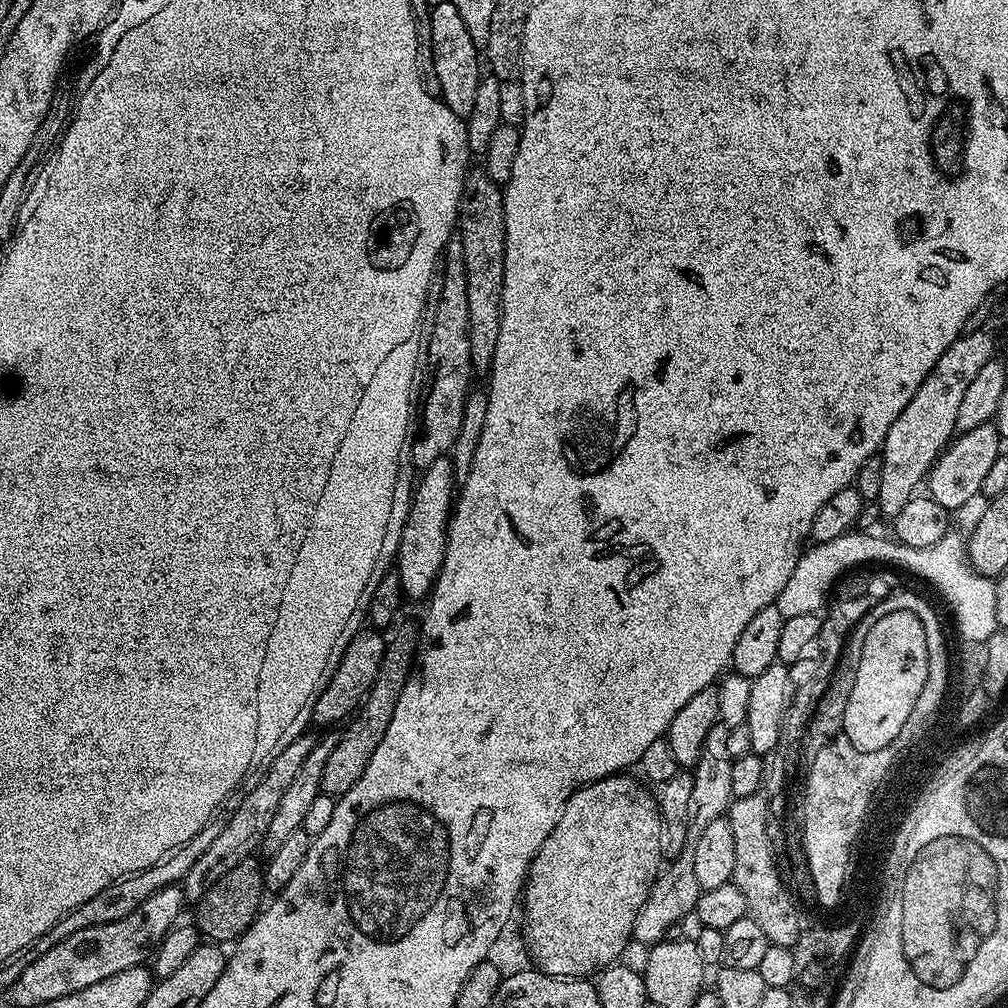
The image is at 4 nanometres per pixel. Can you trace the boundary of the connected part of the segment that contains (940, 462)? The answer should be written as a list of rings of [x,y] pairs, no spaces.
[[[995,423],[974,426],[974,430],[959,433],[952,443],[937,456],[926,477],[926,492],[938,506],[949,510],[964,508],[975,496],[982,493],[982,482],[986,482],[986,473],[1002,455],[1002,441]]]

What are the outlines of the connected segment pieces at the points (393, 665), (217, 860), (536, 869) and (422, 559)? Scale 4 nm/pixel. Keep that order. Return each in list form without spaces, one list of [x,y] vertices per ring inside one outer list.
[[[396,636],[384,645],[382,662],[378,666],[378,674],[374,678],[374,686],[370,686],[367,696],[358,711],[347,721],[344,733],[339,733],[334,750],[330,750],[330,758],[326,758],[326,766],[322,770],[320,790],[323,795],[342,797],[362,778],[362,770],[370,766],[370,758],[374,758],[374,750],[378,750],[378,742],[386,738],[386,726],[390,726],[390,718],[394,718],[394,706],[398,706],[398,698],[406,686],[408,677],[418,660],[418,640],[412,636]]]
[[[305,732],[298,739],[289,741],[286,749],[274,758],[274,762],[270,764],[263,779],[260,780],[260,784],[246,796],[238,810],[230,816],[226,828],[218,834],[217,838],[214,838],[213,844],[204,851],[202,858],[198,858],[198,862],[194,862],[194,866],[190,866],[190,870],[184,875],[182,887],[185,901],[198,902],[201,900],[206,894],[206,890],[210,890],[210,886],[214,886],[214,882],[218,882],[218,878],[222,878],[222,874],[234,870],[234,866],[238,866],[238,862],[253,855],[261,847],[265,832],[269,829],[271,819],[274,818],[278,800],[282,798],[283,792],[291,782],[294,782],[299,767],[302,766],[309,752],[313,750],[317,739],[316,734]]]
[[[632,774],[607,776],[601,780],[596,780],[592,784],[585,784],[583,788],[577,788],[566,802],[558,826],[554,826],[554,830],[550,830],[546,842],[542,842],[538,854],[532,859],[532,864],[528,868],[526,887],[522,893],[522,912],[524,908],[524,936],[522,935],[522,940],[526,945],[526,952],[531,963],[533,960],[536,963],[533,965],[539,971],[545,972],[547,976],[588,978],[593,974],[599,974],[609,964],[617,963],[623,957],[620,955],[623,954],[624,947],[630,944],[632,940],[634,918],[638,918],[638,910],[642,910],[642,902],[646,902],[646,898],[652,889],[652,883],[656,881],[656,877],[661,871],[660,843],[664,837],[664,823],[660,817],[660,806],[657,797],[653,793],[651,796],[647,792],[649,789],[639,779],[636,781],[634,777],[628,775]]]
[[[448,456],[430,462],[430,466],[423,469],[415,481],[412,505],[394,557],[394,571],[400,579],[401,593],[407,599],[409,596],[412,600],[423,601],[436,584],[446,554],[448,525],[454,511],[454,493],[457,488],[456,469],[452,467],[452,461]]]

